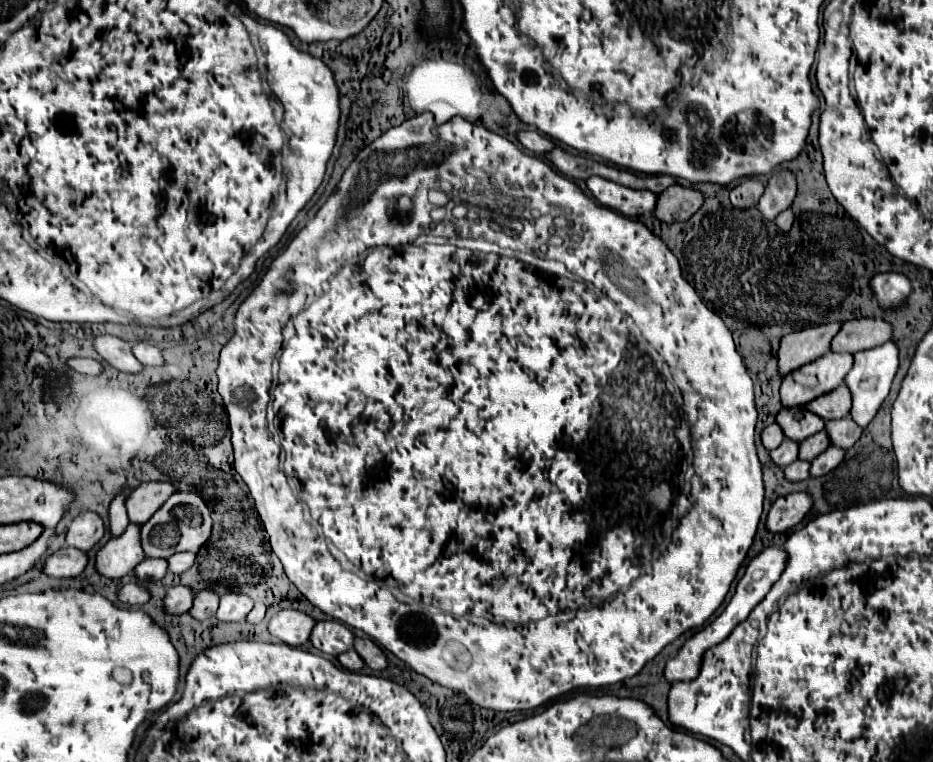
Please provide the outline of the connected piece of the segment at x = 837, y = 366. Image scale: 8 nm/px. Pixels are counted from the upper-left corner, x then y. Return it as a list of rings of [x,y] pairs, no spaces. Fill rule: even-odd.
[[[828,352],[822,358],[790,372],[780,386],[780,398],[786,408],[802,406],[808,400],[814,400],[844,382],[844,376],[852,368],[852,354],[834,354]]]

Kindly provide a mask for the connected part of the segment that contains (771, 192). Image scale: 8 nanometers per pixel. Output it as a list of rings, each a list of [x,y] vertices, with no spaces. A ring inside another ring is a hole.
[[[782,170],[780,174],[776,174],[776,182],[768,182],[766,192],[758,202],[758,210],[762,212],[764,218],[774,220],[780,212],[792,206],[794,196],[796,196],[794,174],[788,170]]]

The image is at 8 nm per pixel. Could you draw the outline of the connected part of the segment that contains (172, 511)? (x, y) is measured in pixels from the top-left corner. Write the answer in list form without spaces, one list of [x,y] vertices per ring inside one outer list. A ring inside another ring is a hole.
[[[174,492],[140,528],[140,542],[144,548],[146,558],[170,558],[176,552],[198,552],[200,546],[210,538],[212,530],[212,510],[210,506],[198,496],[198,494],[186,494],[186,492]],[[160,538],[170,550],[160,550]]]

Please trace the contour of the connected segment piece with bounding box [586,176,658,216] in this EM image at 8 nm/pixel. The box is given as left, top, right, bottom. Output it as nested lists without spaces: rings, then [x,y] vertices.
[[[600,176],[588,178],[586,186],[602,206],[612,208],[624,216],[640,216],[644,212],[652,212],[658,200],[658,196],[648,190],[632,190]]]

